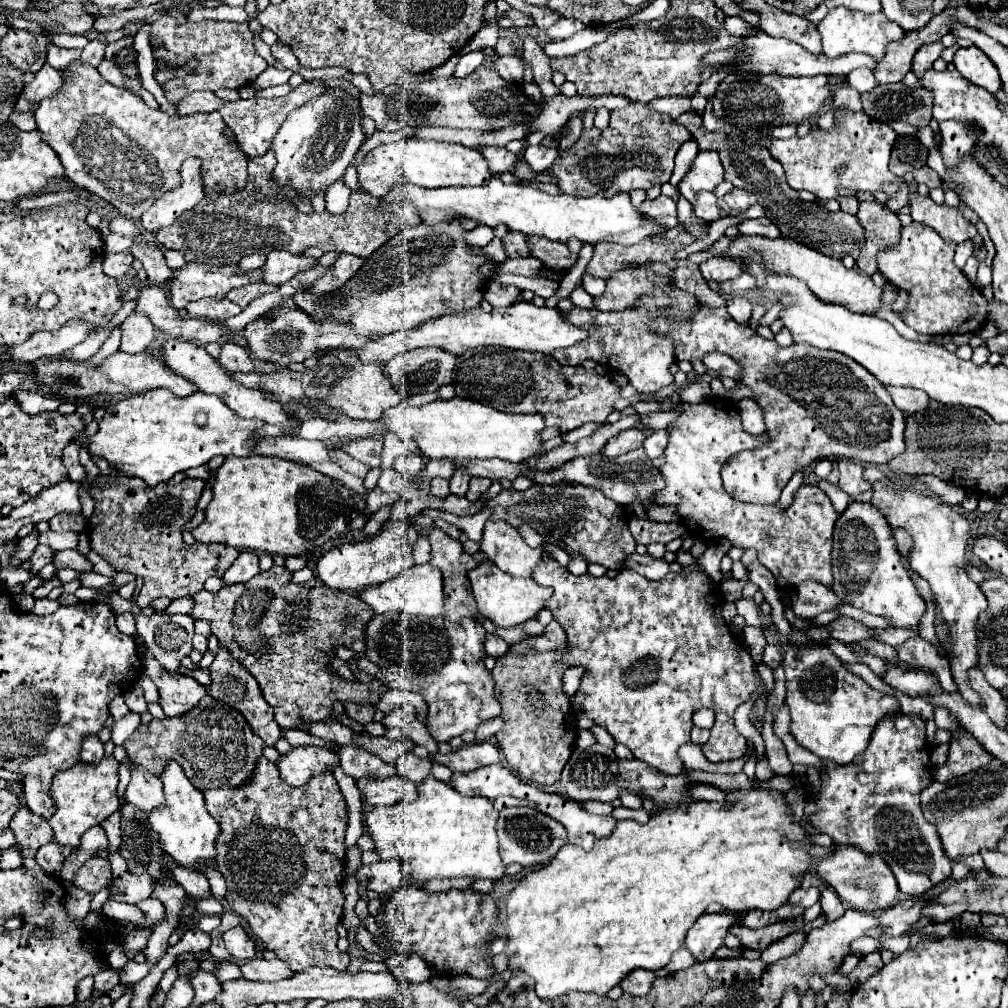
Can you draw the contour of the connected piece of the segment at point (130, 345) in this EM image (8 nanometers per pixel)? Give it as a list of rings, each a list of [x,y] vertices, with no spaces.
[[[130,314],[120,328],[122,328],[122,344],[120,344],[122,352],[128,354],[146,352],[146,348],[154,340],[154,326],[142,314]]]

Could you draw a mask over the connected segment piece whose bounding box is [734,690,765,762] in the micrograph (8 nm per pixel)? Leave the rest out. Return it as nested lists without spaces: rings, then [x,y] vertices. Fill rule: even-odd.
[[[756,690],[754,694],[746,701],[741,704],[735,711],[734,724],[736,729],[742,736],[749,737],[756,748],[756,760],[760,762],[765,753],[764,741],[761,734],[756,730],[753,724],[749,721],[749,713],[754,704],[754,701],[762,695],[764,690]]]

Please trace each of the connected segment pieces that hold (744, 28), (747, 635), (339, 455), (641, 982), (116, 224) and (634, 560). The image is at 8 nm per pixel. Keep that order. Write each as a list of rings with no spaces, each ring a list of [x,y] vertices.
[[[724,18],[722,28],[726,28],[726,32],[730,32],[732,36],[742,36],[742,34],[748,34],[748,30],[752,30],[754,26],[746,24],[746,22],[740,20],[740,18]]]
[[[746,626],[746,628],[744,628],[744,642],[748,644],[748,650],[750,650],[754,662],[760,664],[760,662],[762,662],[762,652],[764,652],[764,646],[766,646],[764,632],[762,632],[760,628]]]
[[[330,448],[330,452],[332,452],[332,460],[338,460],[338,464],[346,470],[346,472],[350,472],[350,474],[354,474],[354,476],[360,476],[360,478],[364,478],[366,476],[366,472],[370,470],[370,468],[366,468],[362,462],[358,462],[358,460],[354,460],[354,458],[350,458],[348,454],[344,454],[342,450],[338,450],[338,448]]]
[[[634,970],[630,972],[630,976],[626,976],[620,986],[626,994],[632,994],[632,996],[646,996],[654,984],[658,976],[654,972],[648,972],[648,970]]]
[[[116,216],[110,222],[110,232],[118,232],[118,234],[124,234],[124,236],[130,236],[130,238],[138,236],[138,228],[130,226],[130,220],[126,220],[124,216]]]
[[[632,554],[630,558],[626,558],[624,566],[636,570],[638,574],[646,576],[648,580],[662,580],[670,572],[670,564],[666,560],[662,560],[662,558],[656,560],[650,554],[644,554],[644,556]]]

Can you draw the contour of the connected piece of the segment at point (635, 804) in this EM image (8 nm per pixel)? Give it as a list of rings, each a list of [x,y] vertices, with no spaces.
[[[622,790],[620,792],[620,802],[622,802],[624,808],[632,808],[632,810],[642,808],[642,798],[638,794],[632,794],[630,790]]]

